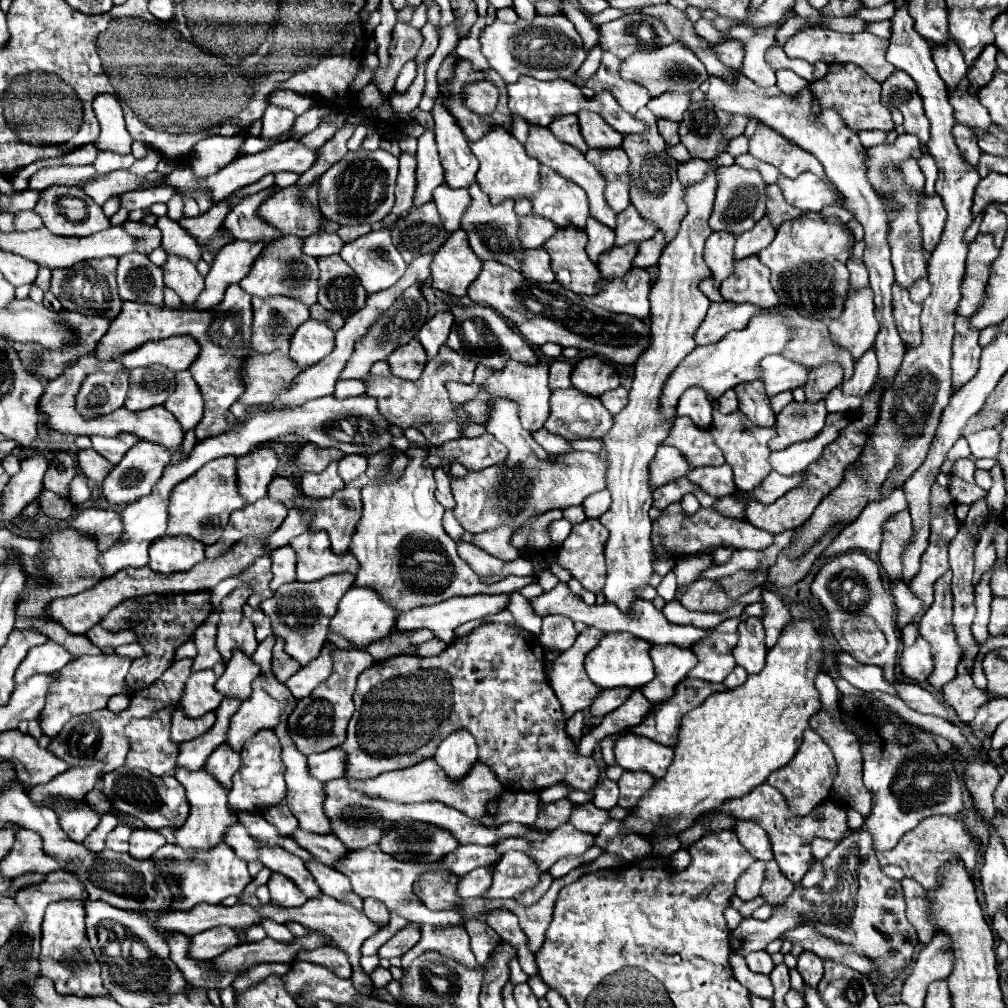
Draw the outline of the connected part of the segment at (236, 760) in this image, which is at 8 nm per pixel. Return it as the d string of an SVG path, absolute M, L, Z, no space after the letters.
M221 744L207 758L207 764L205 764L209 774L213 774L217 780L221 780L221 784L225 784L227 790L231 788L231 776L237 772L239 766L241 766L241 756L239 756L239 752L229 748L229 744Z

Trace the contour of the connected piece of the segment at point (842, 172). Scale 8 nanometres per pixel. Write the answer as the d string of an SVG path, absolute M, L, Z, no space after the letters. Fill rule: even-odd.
M741 74L737 86L729 86L721 78L709 76L709 90L707 100L711 100L717 108L729 112L729 114L753 114L763 124L797 144L799 148L811 152L825 168L827 178L831 184L841 192L843 206L853 214L853 218L863 226L865 230L865 254L863 262L867 266L871 288L875 294L875 316L881 324L881 330L875 340L877 358L879 358L879 374L877 374L877 386L889 388L891 380L897 374L897 368L901 366L901 360L905 356L905 346L899 338L897 324L893 320L893 306L891 306L891 286L893 286L893 266L891 266L891 252L887 244L887 212L883 208L883 200L877 196L877 192L871 188L871 184L865 178L865 164L863 164L863 146L859 142L859 136L841 120L835 108L821 108L819 112L813 112L813 106L817 104L813 92L809 88L803 88L797 94L785 94L777 86L761 88L753 84L749 78Z

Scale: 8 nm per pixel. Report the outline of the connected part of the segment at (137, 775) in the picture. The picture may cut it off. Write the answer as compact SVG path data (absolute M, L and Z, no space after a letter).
M121 766L121 768L101 776L99 788L109 798L109 802L113 804L115 810L137 816L147 828L153 828L153 830L159 830L165 826L181 828L181 824L185 822L185 816L189 814L189 804L185 800L185 792L173 776L157 778L147 770L141 770L141 768L131 770L127 766Z

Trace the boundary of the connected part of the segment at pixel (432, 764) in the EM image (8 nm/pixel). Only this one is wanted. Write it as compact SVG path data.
M427 758L411 768L405 768L405 770L393 770L393 772L385 772L377 778L371 778L371 780L349 780L349 784L355 788L355 790L361 790L365 794L371 794L371 796L383 796L387 800L395 800L395 802L441 802L449 808L455 808L459 812L463 812L465 816L469 818L481 818L485 814L485 804L491 796L497 796L503 792L503 786L501 782L497 780L495 772L483 764L483 762L475 762L469 772L455 780L455 778L449 778L445 774L445 770L433 760L433 758Z

